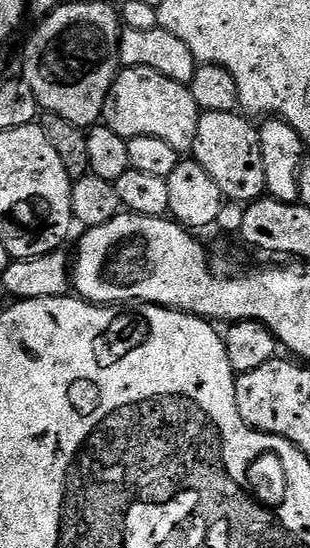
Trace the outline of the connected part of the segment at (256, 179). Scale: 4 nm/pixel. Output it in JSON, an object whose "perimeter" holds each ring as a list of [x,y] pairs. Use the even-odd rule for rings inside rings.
{"perimeter":[[[203,112],[198,121],[198,137],[194,137],[191,154],[198,165],[214,177],[214,185],[224,195],[225,200],[241,205],[253,203],[265,194],[266,169],[262,169],[262,149],[260,133],[251,127],[243,114]]]}

